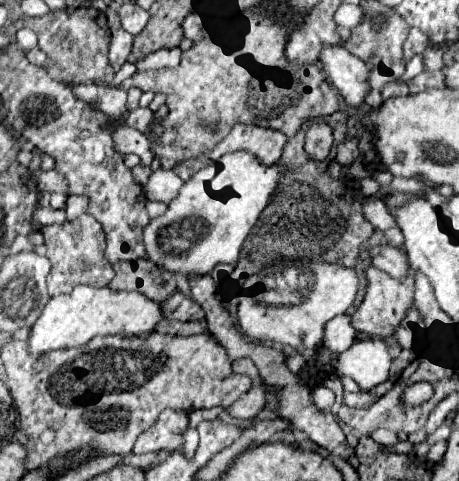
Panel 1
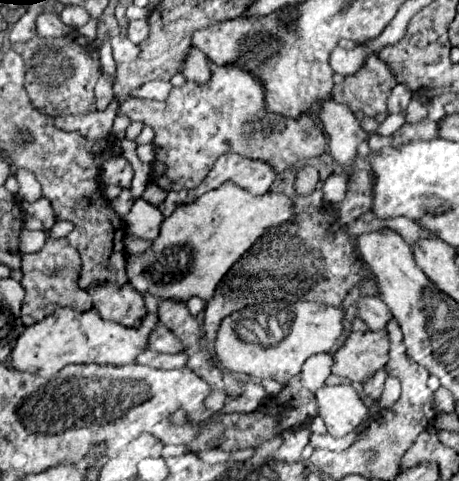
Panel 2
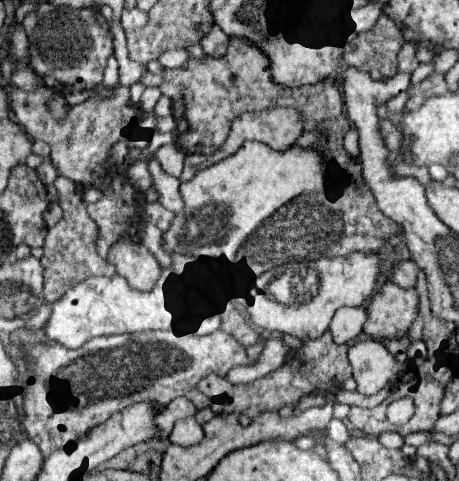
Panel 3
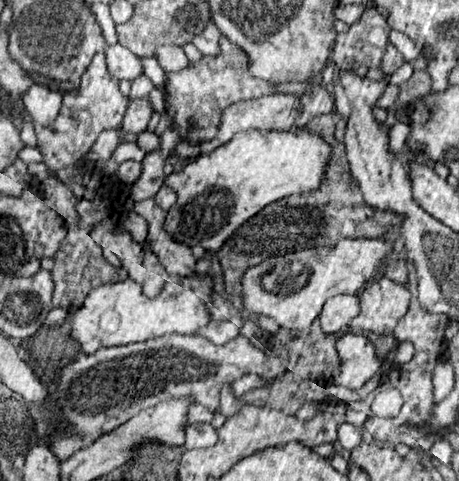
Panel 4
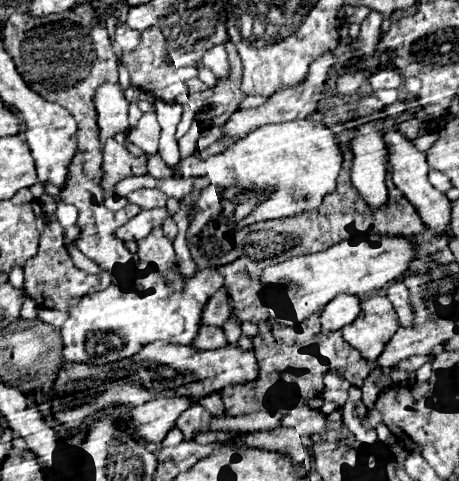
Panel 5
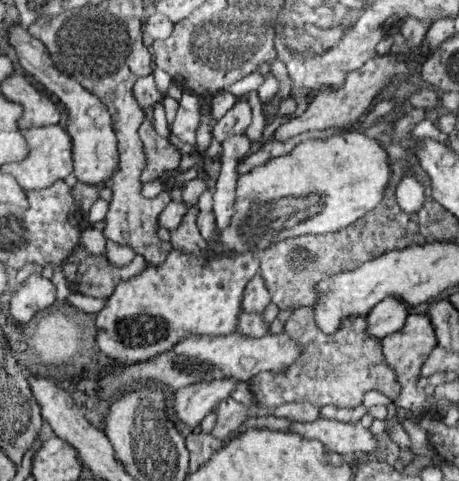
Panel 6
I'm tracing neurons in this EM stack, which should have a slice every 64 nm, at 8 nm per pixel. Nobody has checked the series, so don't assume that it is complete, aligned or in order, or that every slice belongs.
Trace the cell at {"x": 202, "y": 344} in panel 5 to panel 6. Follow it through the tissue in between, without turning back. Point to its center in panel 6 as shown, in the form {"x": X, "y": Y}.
{"x": 253, "y": 325}

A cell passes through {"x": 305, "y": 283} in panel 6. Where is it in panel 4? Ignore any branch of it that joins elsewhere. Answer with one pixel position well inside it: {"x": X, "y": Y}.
{"x": 338, "y": 210}

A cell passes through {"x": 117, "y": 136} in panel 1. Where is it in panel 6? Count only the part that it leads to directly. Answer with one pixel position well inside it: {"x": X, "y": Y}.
{"x": 187, "y": 122}

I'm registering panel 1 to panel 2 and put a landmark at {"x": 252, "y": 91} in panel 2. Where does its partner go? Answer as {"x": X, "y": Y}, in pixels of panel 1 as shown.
{"x": 264, "y": 52}

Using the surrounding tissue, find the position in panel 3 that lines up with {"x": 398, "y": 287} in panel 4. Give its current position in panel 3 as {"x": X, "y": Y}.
{"x": 410, "y": 295}

